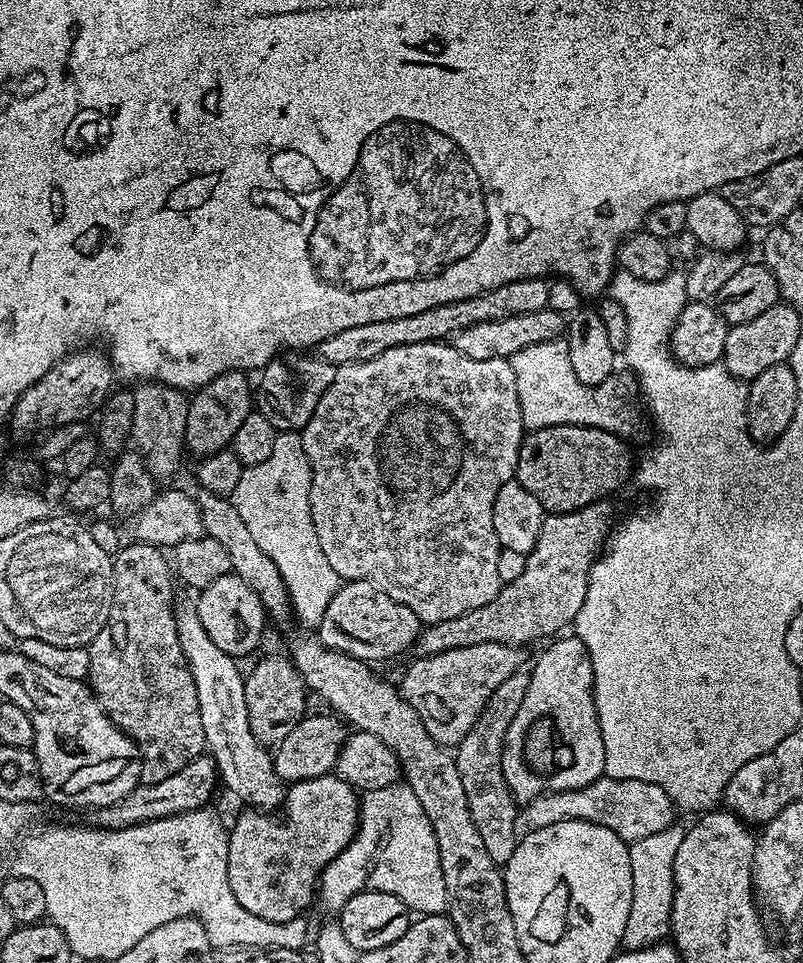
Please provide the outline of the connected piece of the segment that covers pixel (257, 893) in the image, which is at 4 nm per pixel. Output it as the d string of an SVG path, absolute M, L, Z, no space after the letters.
M329 774L326 776L319 776L318 778L310 778L309 780L295 781L285 791L284 802L282 805L282 813L284 817L281 820L275 820L275 815L269 814L264 810L244 810L244 813L237 818L233 824L230 824L230 831L228 833L228 877L230 878L230 890L234 890L234 898L238 898L238 902L242 902L242 906L250 914L254 914L258 918L266 918L266 922L274 922L281 924L282 922L290 922L295 916L301 915L305 910L304 907L308 903L313 903L314 893L318 888L318 881L321 872L325 871L335 861L336 856L349 843L349 834L355 833L360 826L360 802L361 797L358 795L357 789L352 785L347 784L341 776Z

